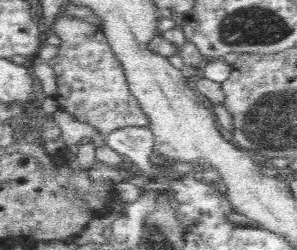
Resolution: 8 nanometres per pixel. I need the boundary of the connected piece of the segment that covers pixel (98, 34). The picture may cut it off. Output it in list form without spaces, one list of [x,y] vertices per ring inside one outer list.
[[[71,16],[58,17],[51,28],[51,32],[61,38],[58,55],[46,61],[57,75],[57,90],[53,97],[59,104],[58,110],[67,111],[78,121],[95,127],[104,137],[121,128],[149,128],[148,115],[130,93],[126,72],[102,28]]]

